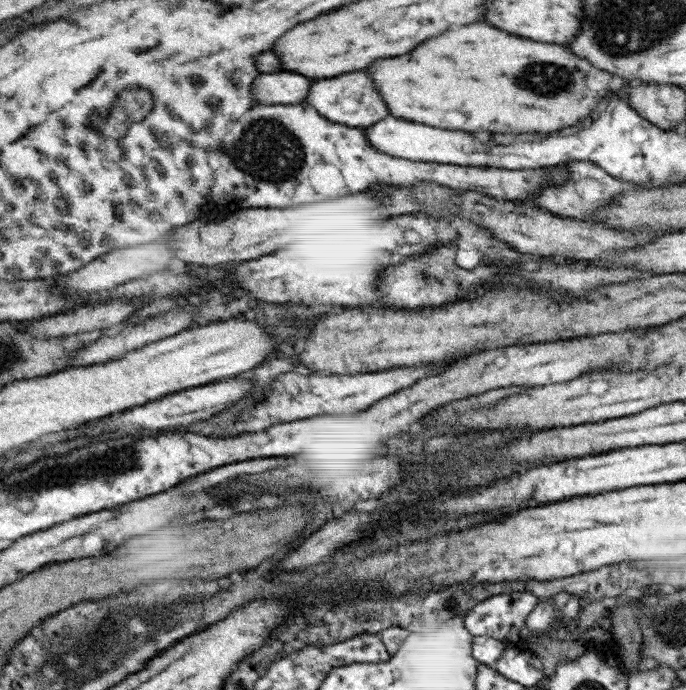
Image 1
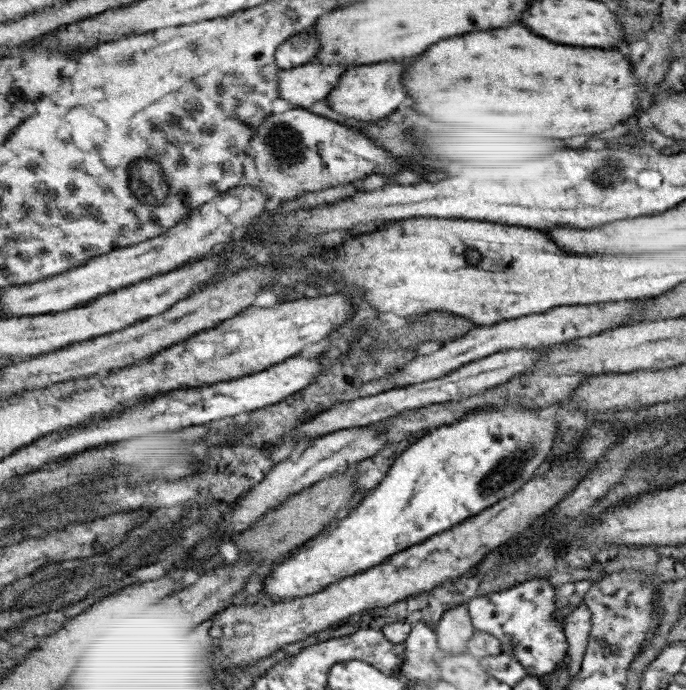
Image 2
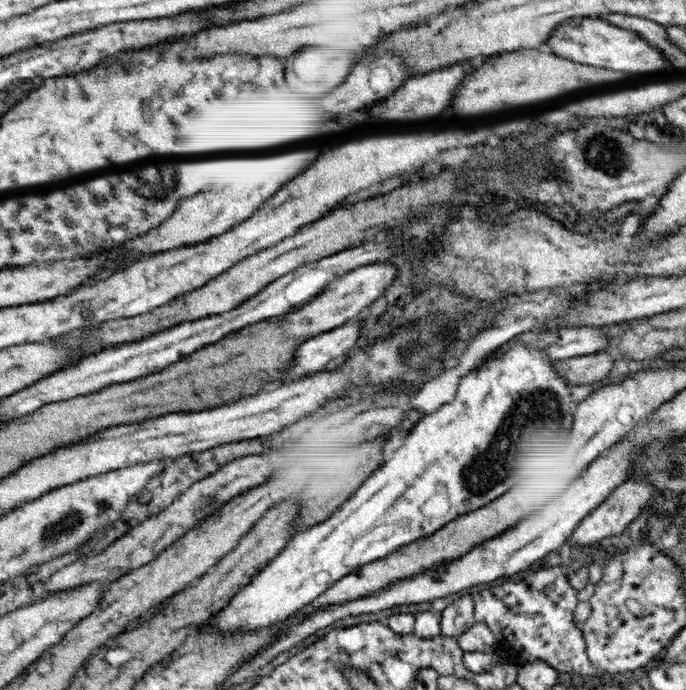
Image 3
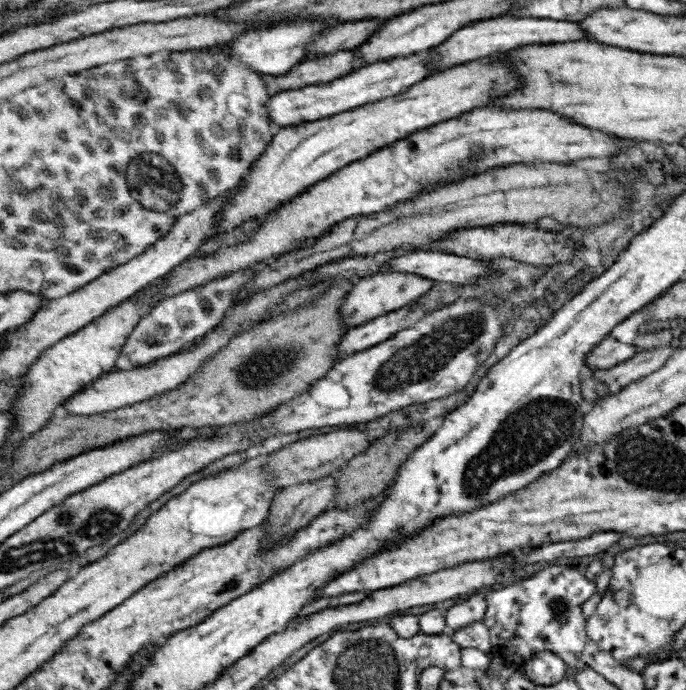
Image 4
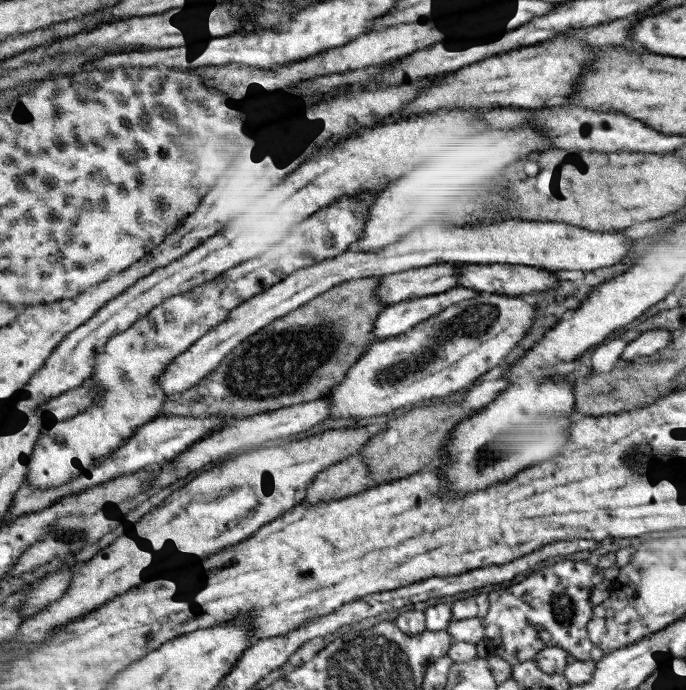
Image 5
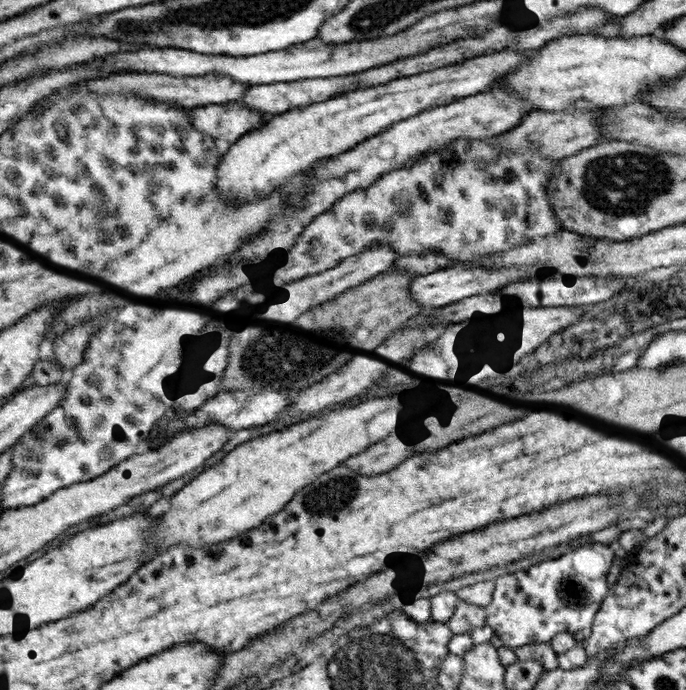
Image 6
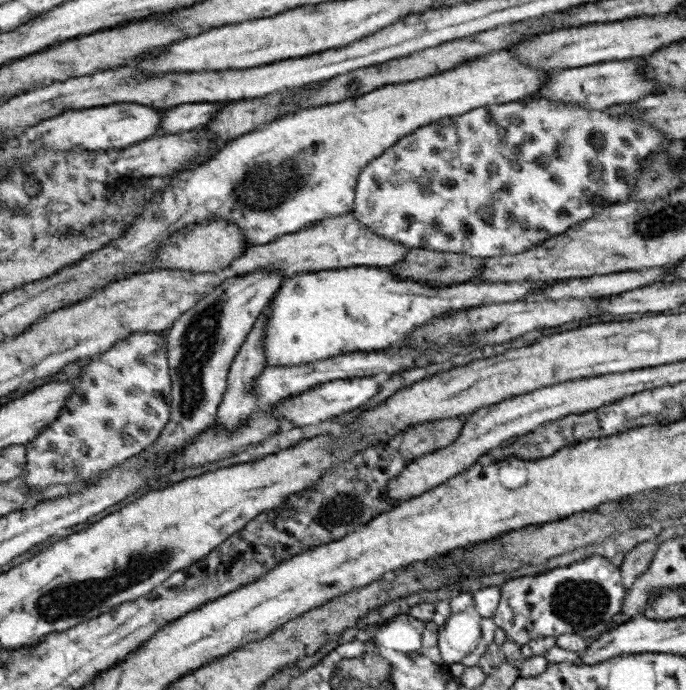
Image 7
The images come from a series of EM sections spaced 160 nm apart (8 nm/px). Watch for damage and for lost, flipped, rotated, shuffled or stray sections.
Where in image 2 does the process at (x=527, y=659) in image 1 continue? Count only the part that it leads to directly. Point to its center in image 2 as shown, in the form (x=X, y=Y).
(x=504, y=668)

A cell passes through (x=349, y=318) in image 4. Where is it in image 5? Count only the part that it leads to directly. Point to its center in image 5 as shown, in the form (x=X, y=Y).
(x=433, y=280)

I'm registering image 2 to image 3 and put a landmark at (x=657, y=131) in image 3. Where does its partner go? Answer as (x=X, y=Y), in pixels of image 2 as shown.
(x=661, y=151)

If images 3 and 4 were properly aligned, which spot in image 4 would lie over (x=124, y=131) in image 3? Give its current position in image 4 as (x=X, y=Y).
(x=120, y=113)

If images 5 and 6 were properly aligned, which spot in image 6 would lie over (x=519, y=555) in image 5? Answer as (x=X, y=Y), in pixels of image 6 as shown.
(x=523, y=544)

